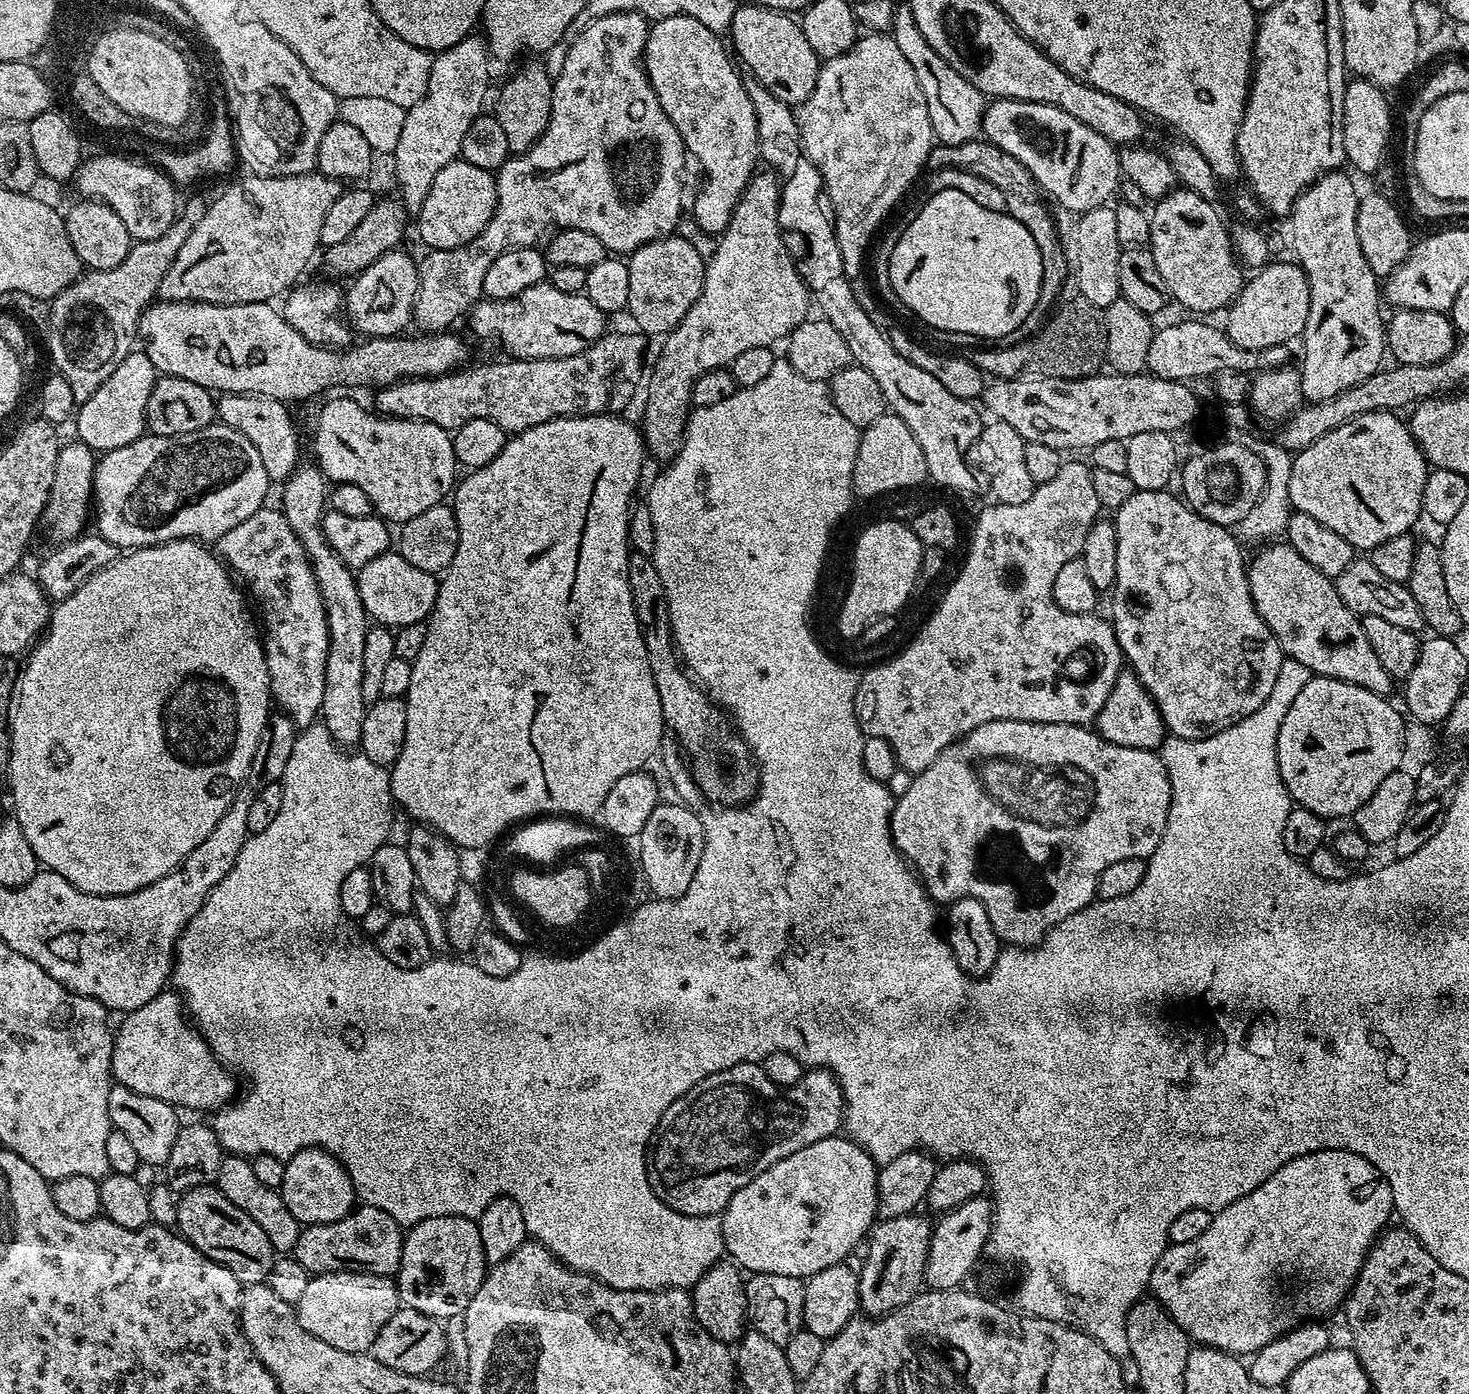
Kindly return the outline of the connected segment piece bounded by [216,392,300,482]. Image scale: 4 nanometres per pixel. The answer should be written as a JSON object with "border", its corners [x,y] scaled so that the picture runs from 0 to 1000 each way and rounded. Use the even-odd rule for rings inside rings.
{"border":[[[161,281],[150,283],[147,291],[149,303],[167,311],[167,314],[173,317],[173,323],[176,323],[176,326],[178,328],[178,334],[181,334],[181,340],[185,346],[198,344],[204,333],[204,310],[196,293],[193,287]]]}

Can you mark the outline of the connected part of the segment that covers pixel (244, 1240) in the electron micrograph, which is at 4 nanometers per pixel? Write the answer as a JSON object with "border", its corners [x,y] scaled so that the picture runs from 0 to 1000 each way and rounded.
{"border":[[[146,849],[132,851],[129,854],[122,856],[120,862],[120,875],[119,880],[126,890],[129,890],[140,902],[154,908],[159,917],[162,917],[164,923],[179,921],[182,918],[189,899],[184,894],[184,888],[181,888],[178,879],[170,874]]]}

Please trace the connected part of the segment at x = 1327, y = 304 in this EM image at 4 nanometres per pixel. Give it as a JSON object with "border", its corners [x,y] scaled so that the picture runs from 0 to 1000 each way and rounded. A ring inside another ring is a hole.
{"border":[[[917,123],[902,123],[881,145],[878,153],[880,158],[880,178],[882,180],[882,189],[889,197],[892,205],[892,225],[889,225],[888,262],[884,262],[885,283],[888,288],[899,290],[918,280],[940,266],[943,258],[943,227],[939,225],[941,204],[933,194],[927,176],[924,174],[924,148],[926,138],[917,126]]]}

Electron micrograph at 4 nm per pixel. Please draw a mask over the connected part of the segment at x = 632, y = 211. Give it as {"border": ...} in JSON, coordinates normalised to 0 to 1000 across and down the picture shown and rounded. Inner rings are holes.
{"border":[[[421,9],[417,10],[413,10],[412,12],[407,13],[406,15],[402,15],[400,18],[398,19],[398,22],[396,24],[393,25],[391,28],[389,29],[387,33],[387,38],[385,40],[385,49],[383,49],[381,55],[378,55],[377,60],[376,61],[376,78],[374,79],[374,88],[372,90],[372,93],[370,95],[367,99],[365,100],[364,103],[362,103],[361,106],[358,109],[355,109],[353,110],[346,111],[346,115],[342,118],[337,124],[338,128],[338,152],[334,156],[334,159],[328,165],[328,168],[325,168],[325,171],[323,171],[318,176],[315,178],[297,178],[296,179],[292,180],[291,181],[291,184],[289,187],[287,186],[285,187],[286,191],[286,207],[285,208],[285,214],[283,214],[283,220],[280,223],[280,228],[284,235],[287,239],[289,240],[299,240],[303,237],[307,236],[308,234],[308,232],[310,229],[318,227],[319,225],[321,223],[322,218],[325,217],[329,212],[329,206],[328,202],[331,199],[331,194],[334,194],[334,188],[336,188],[336,185],[339,185],[339,182],[344,182],[344,179],[348,178],[361,178],[366,174],[365,171],[370,168],[370,166],[372,167],[376,164],[382,164],[382,164],[390,164],[391,165],[402,165],[402,168],[404,168],[407,171],[410,171],[410,175],[413,176],[415,179],[415,181],[417,182],[429,182],[432,179],[434,179],[438,175],[442,175],[444,172],[448,172],[450,169],[456,169],[461,166],[460,160],[463,158],[463,151],[466,151],[467,143],[466,146],[466,115],[467,115],[467,107],[466,105],[466,100],[464,96],[462,95],[462,90],[459,90],[459,88],[456,86],[453,82],[453,79],[451,77],[451,73],[448,72],[448,67],[445,66],[442,62],[442,56],[440,53],[438,49],[438,34],[440,33],[440,27],[441,27],[441,22],[442,19],[442,15],[437,9],[432,9]]]}

